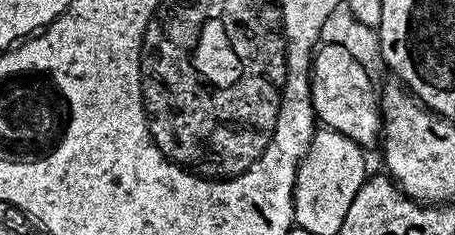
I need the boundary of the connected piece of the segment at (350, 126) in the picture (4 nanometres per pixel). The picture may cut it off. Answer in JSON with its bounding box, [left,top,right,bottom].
[311,43,383,149]

